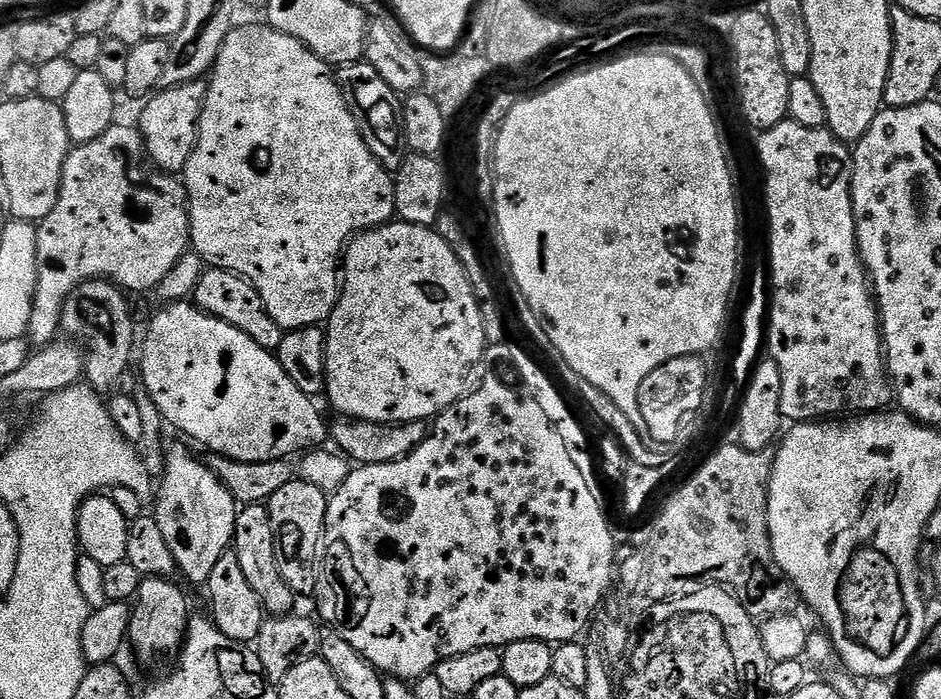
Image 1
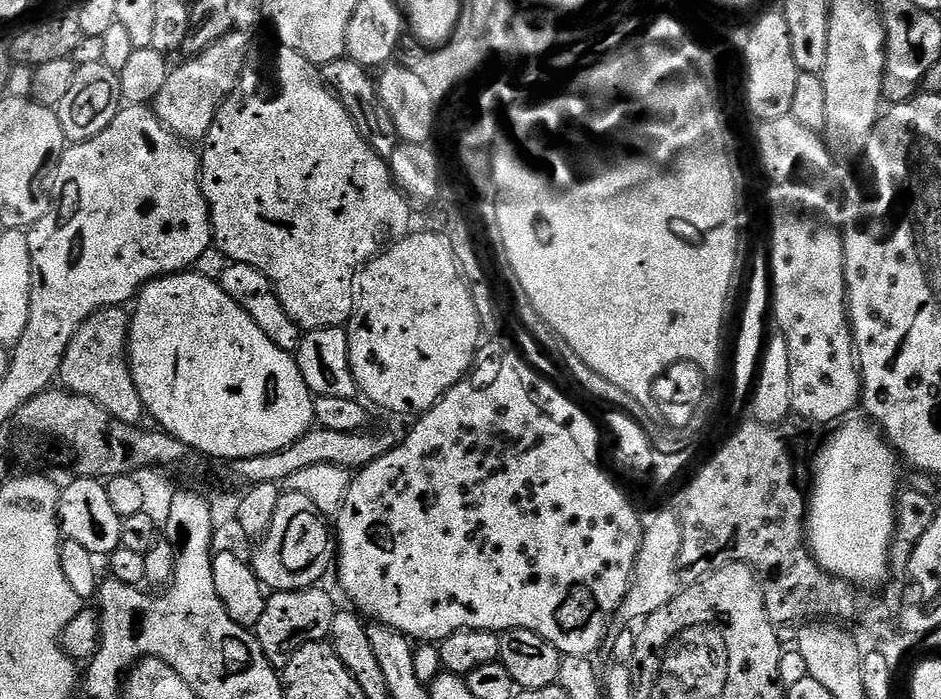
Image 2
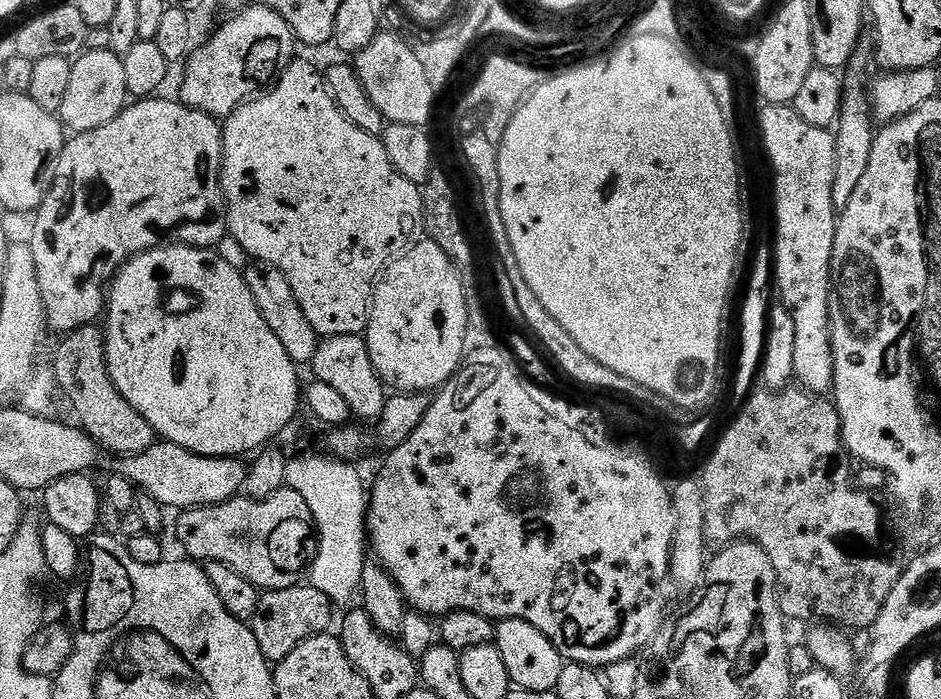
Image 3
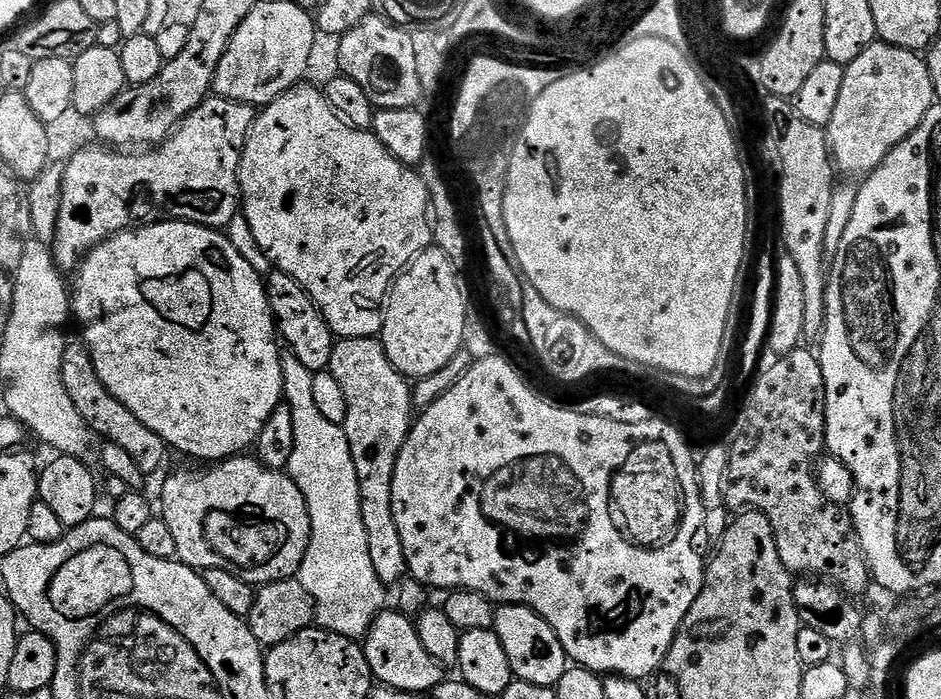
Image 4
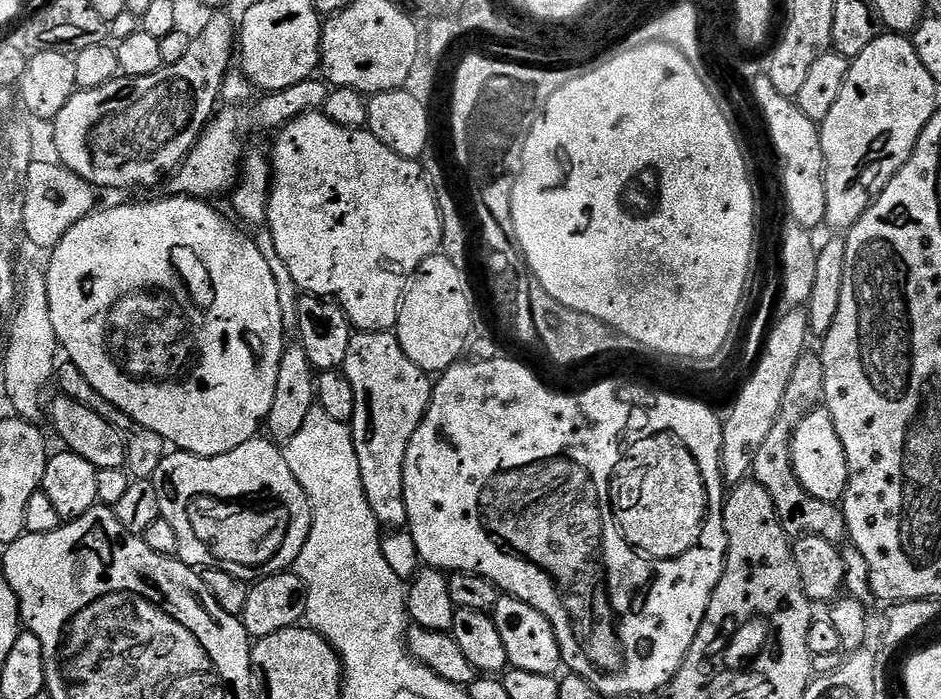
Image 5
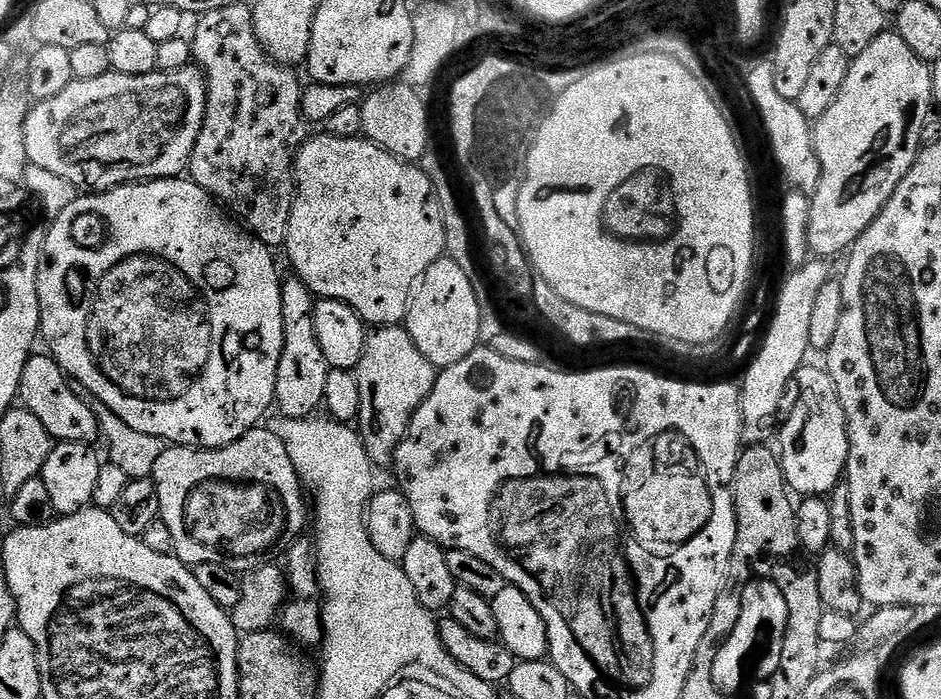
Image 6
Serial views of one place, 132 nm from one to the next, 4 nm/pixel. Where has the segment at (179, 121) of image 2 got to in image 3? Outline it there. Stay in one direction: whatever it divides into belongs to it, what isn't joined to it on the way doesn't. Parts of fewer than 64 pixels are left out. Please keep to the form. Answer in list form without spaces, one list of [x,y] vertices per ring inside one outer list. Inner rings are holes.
[[[253,3],[252,7],[241,8],[239,12],[229,15],[227,18],[229,20],[204,45],[201,48],[199,45],[188,57],[183,65],[183,68],[185,67],[184,81],[181,82],[180,93],[178,93],[181,104],[194,110],[202,110],[202,114],[210,114],[217,118],[228,117],[234,109],[248,103],[261,89],[271,85],[292,63],[294,59],[292,51],[298,48],[297,41],[286,26],[284,19],[263,3]]]

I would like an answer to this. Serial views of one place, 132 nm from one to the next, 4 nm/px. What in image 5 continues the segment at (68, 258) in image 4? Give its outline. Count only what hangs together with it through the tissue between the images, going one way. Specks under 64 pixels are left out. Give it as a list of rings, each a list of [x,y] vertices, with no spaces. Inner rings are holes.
[[[313,78],[298,82],[298,86],[290,86],[281,92],[269,92],[260,98],[264,100],[257,99],[251,106],[221,107],[208,121],[183,164],[175,169],[171,177],[171,191],[177,196],[195,196],[197,200],[208,200],[212,196],[222,195],[223,192],[224,195],[231,193],[240,179],[240,170],[246,155],[244,143],[247,142],[248,135],[251,132],[260,132],[263,128],[279,130],[304,112],[321,111],[329,91],[329,85],[323,79]]]

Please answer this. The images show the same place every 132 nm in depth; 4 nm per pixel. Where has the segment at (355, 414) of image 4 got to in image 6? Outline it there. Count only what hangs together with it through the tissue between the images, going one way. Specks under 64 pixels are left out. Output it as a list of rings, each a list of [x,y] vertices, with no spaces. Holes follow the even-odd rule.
[[[380,326],[368,332],[360,364],[354,369],[358,378],[358,391],[362,397],[358,431],[366,454],[373,465],[391,465],[401,440],[412,424],[418,406],[434,390],[438,375],[436,369],[414,346],[407,328],[403,326]]]

